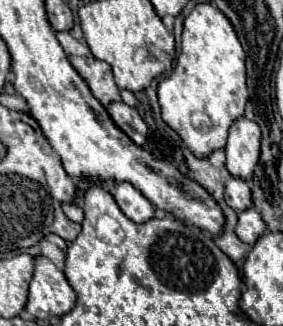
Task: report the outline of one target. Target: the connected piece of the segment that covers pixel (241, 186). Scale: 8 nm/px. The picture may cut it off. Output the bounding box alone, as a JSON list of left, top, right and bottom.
[226,177,252,211]

